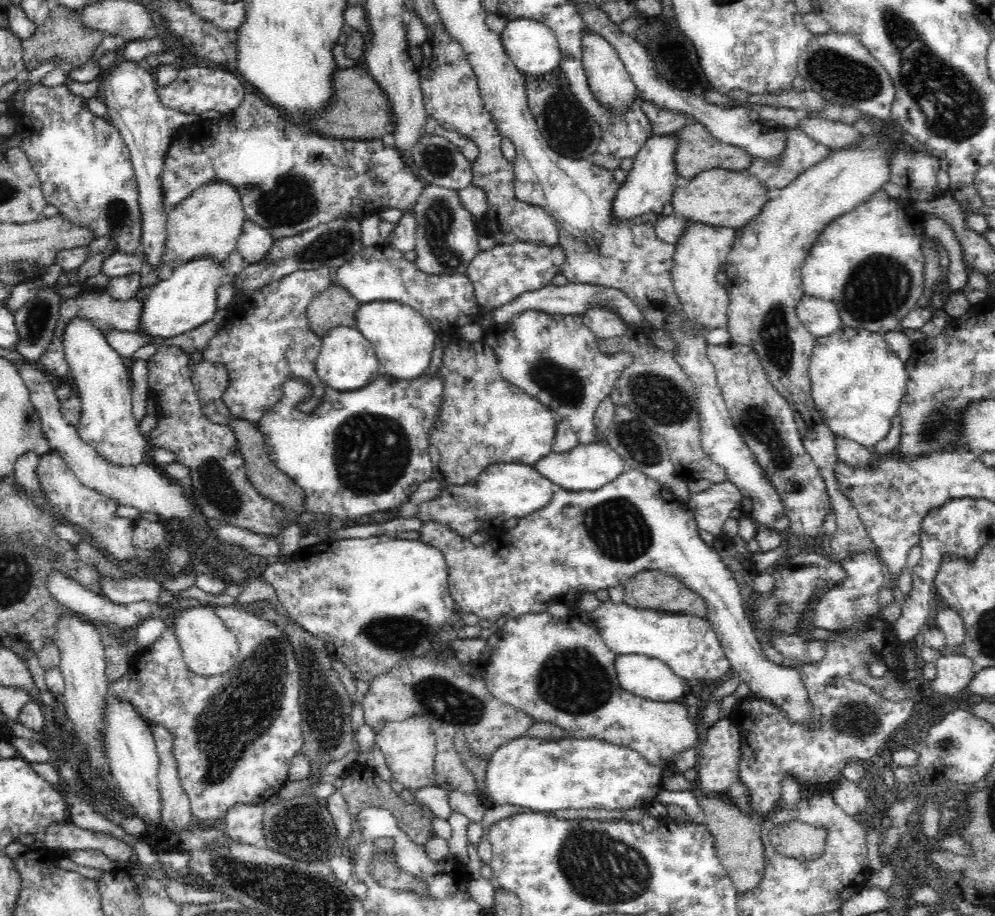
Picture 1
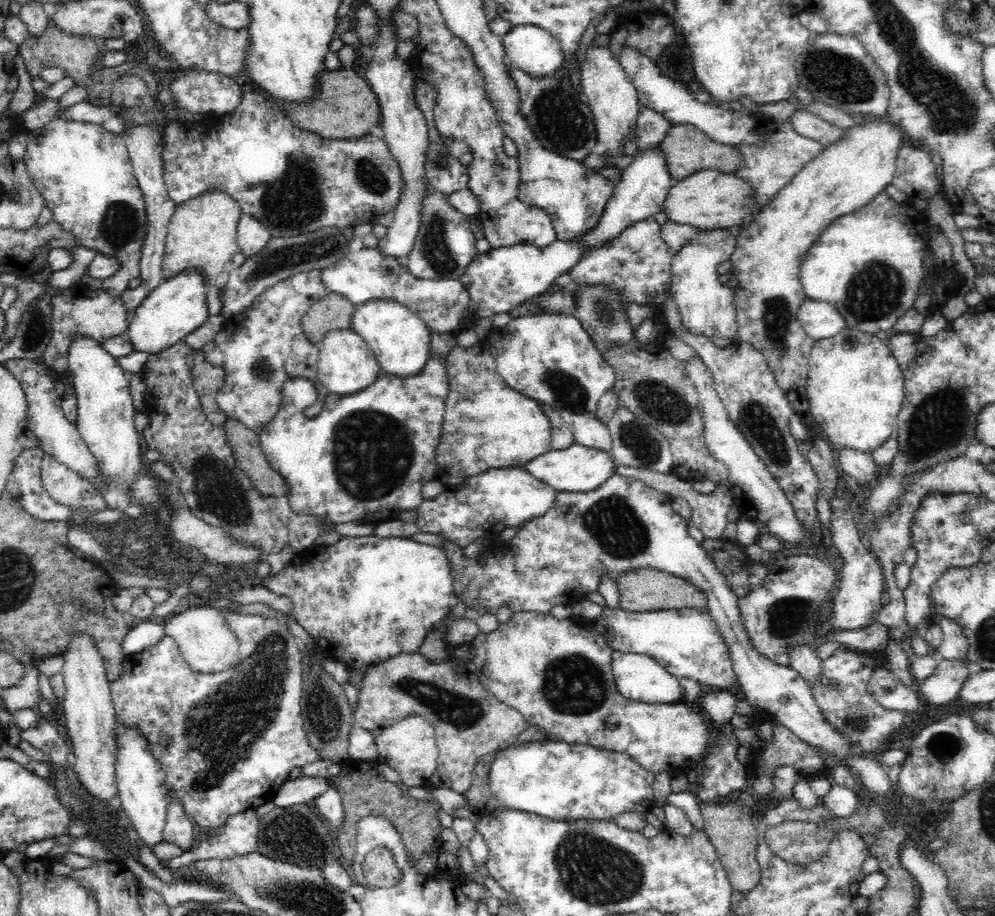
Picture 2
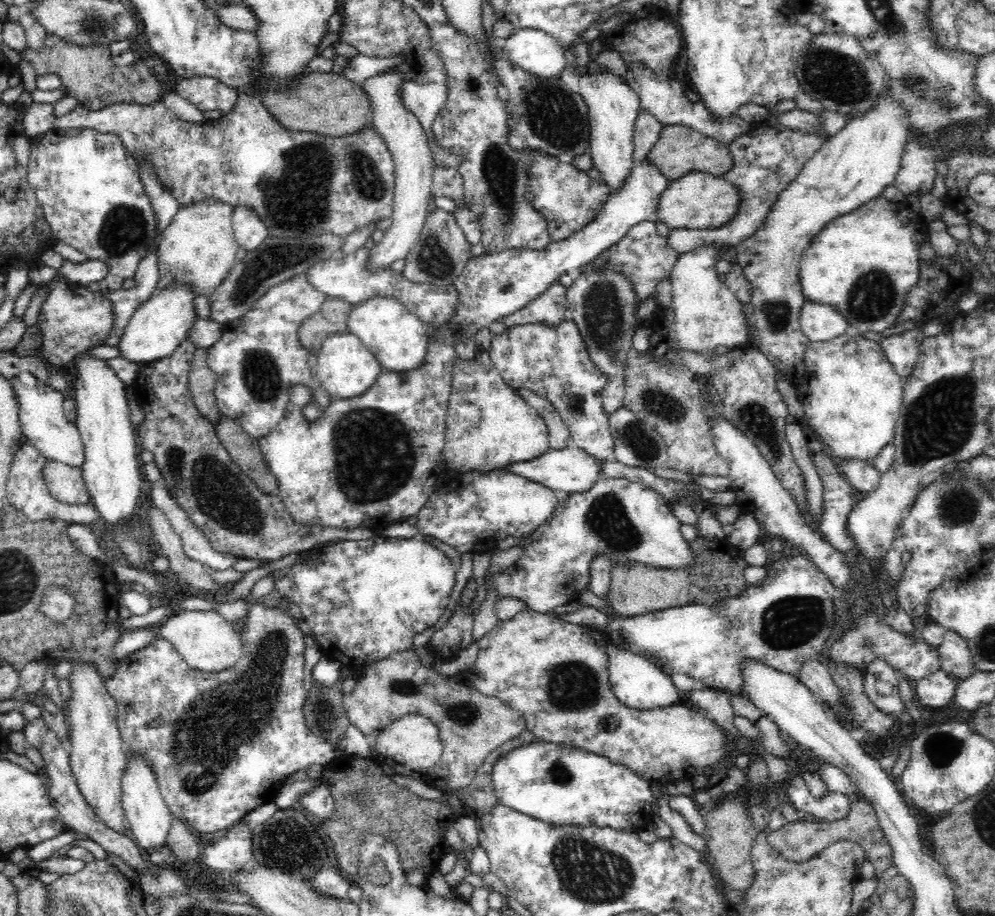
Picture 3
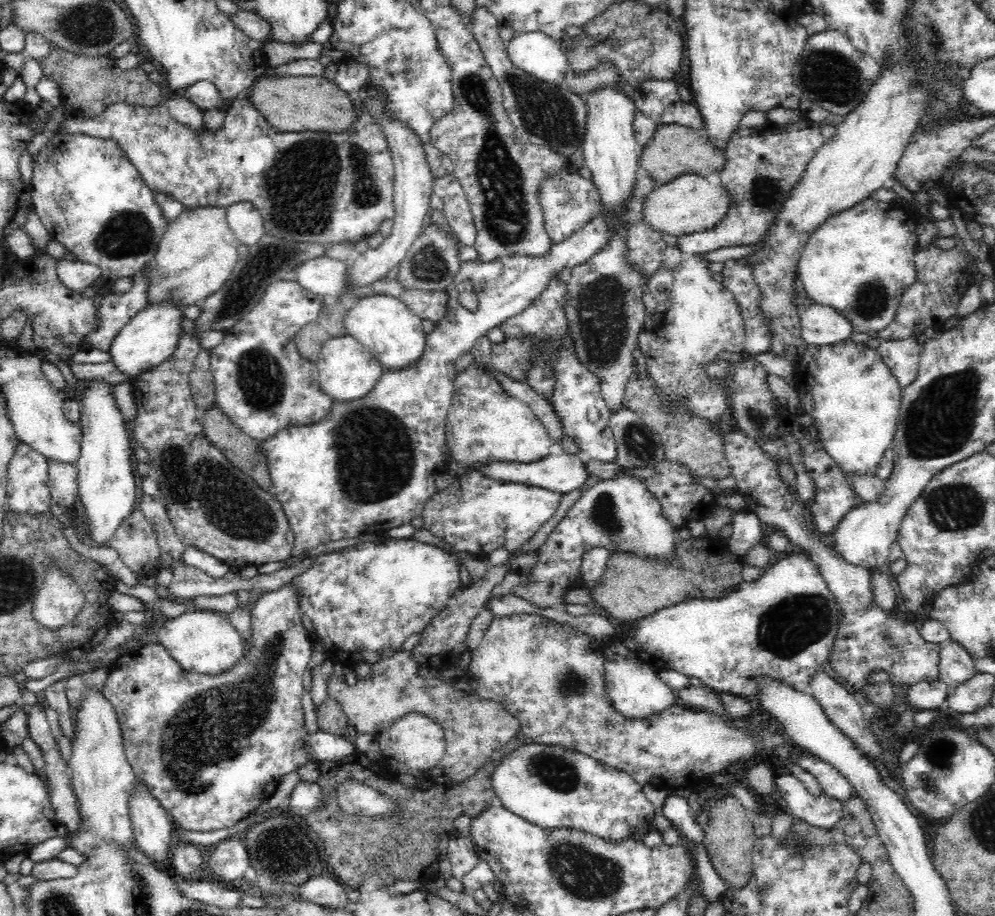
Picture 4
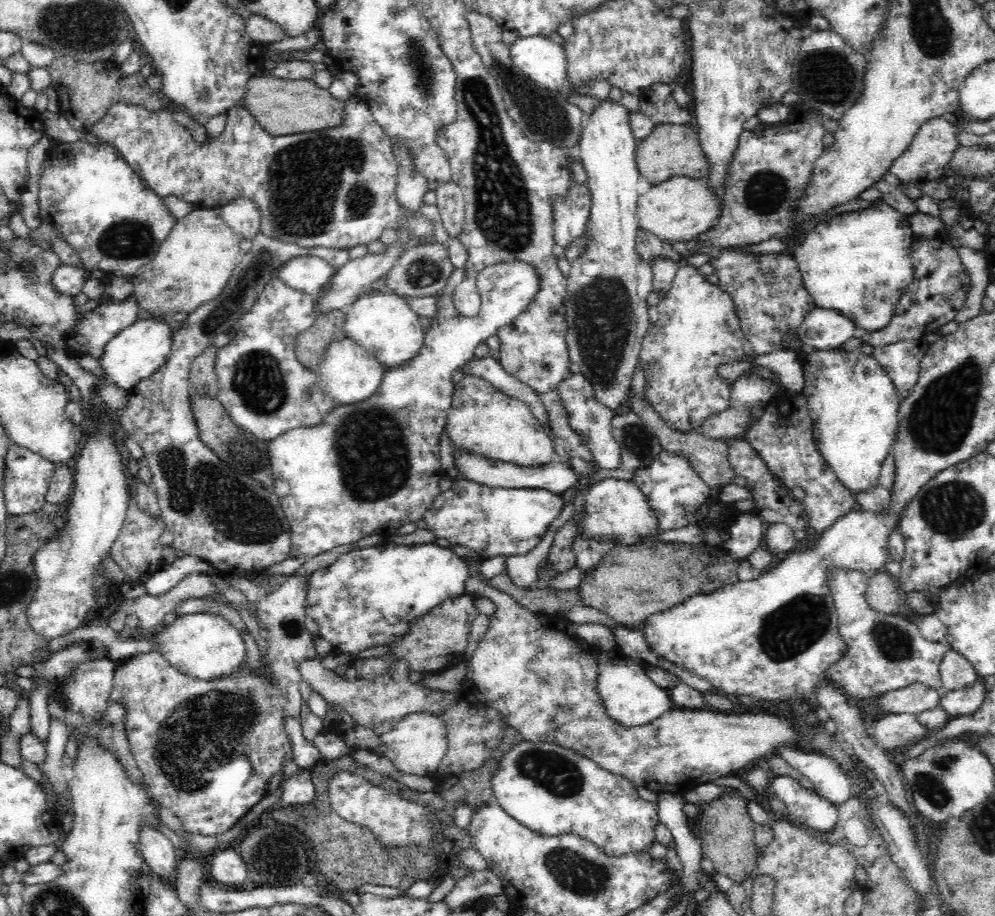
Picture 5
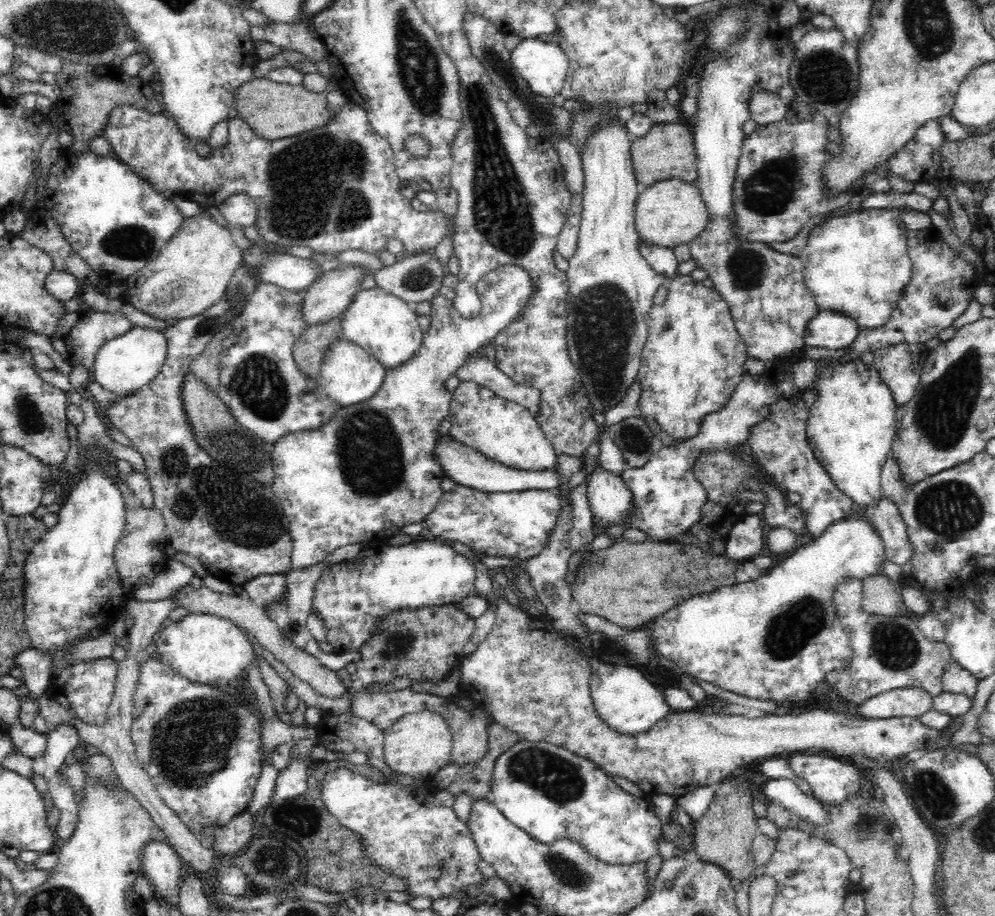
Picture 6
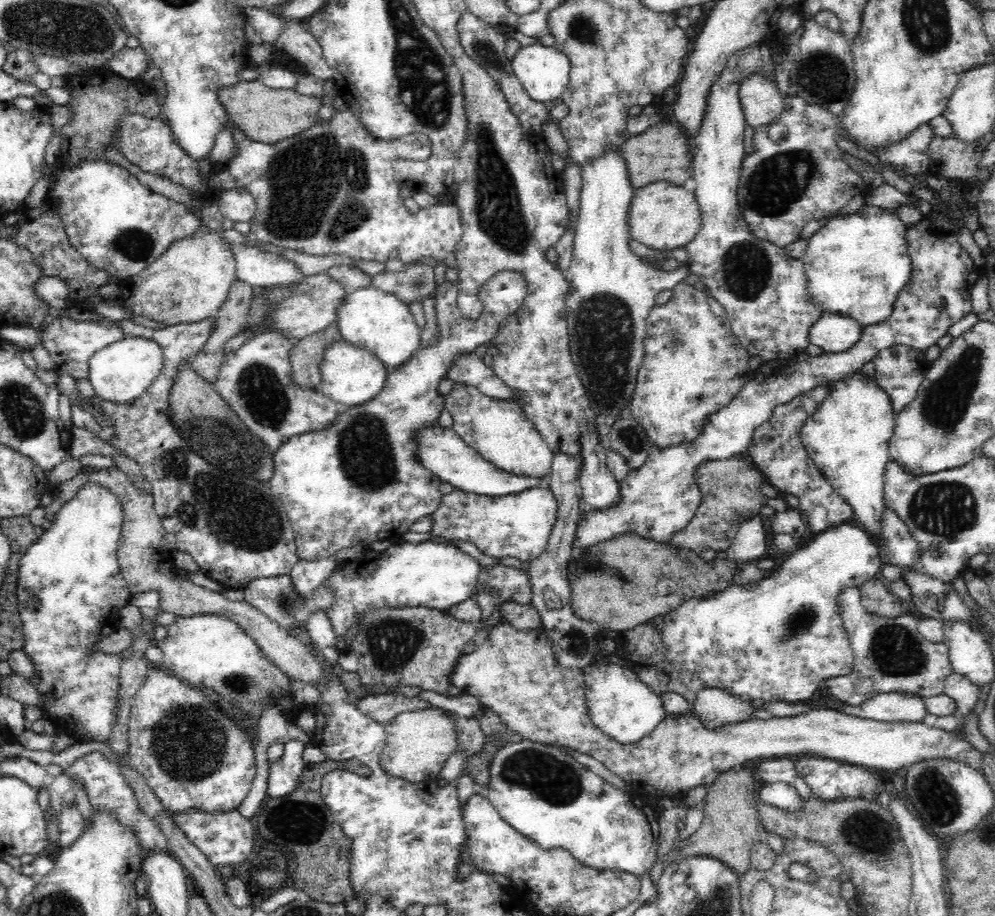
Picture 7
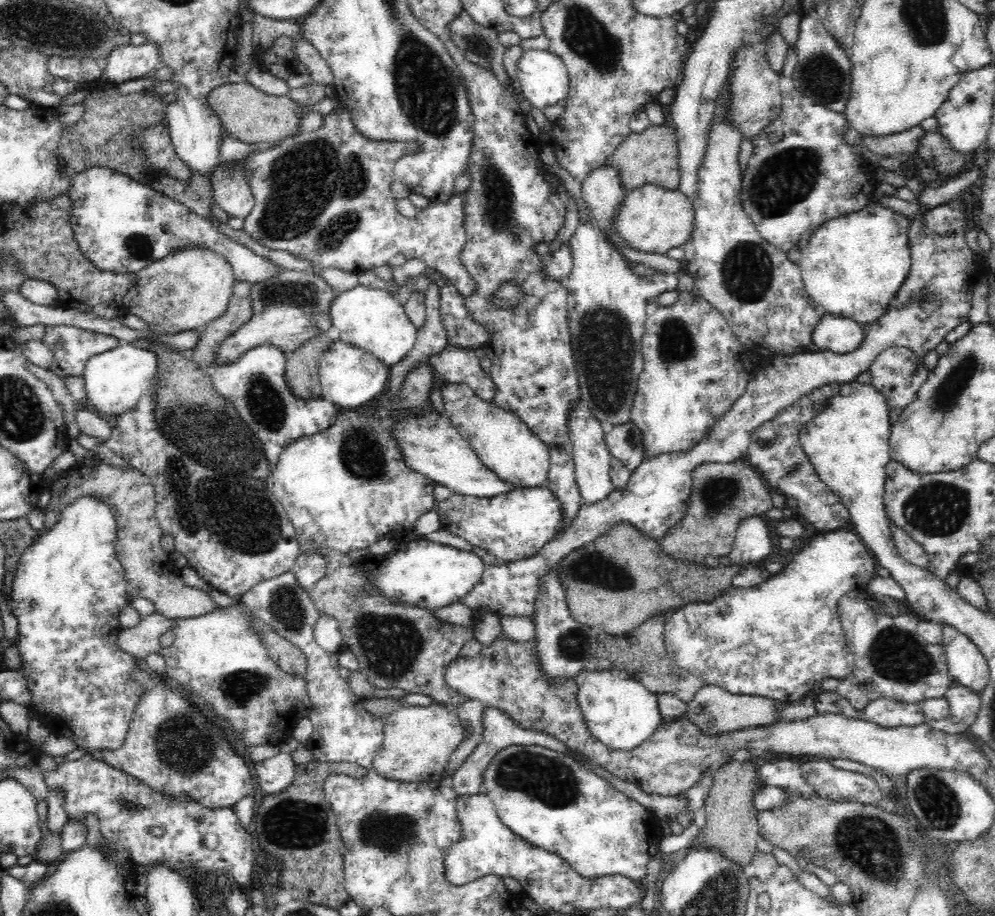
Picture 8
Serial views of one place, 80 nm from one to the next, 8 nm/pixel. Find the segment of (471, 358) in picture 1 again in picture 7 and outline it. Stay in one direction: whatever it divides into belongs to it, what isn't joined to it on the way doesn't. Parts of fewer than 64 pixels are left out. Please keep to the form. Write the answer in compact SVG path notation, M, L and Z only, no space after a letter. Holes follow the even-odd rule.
M454 383L445 396L445 410L453 418L451 427L458 433L458 437L500 471L537 478L551 474L555 452L550 450L545 439L529 421L528 414L516 402L490 398L476 386Z

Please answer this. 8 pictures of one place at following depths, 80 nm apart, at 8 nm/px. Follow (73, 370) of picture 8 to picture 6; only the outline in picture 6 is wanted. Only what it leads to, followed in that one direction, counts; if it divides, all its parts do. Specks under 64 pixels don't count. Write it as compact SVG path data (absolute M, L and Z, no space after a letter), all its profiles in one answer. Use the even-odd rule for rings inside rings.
M87 309L84 312L66 312L60 320L58 332L54 338L48 340L52 342L52 348L61 354L62 360L66 361L72 368L78 368L80 364L87 370L91 370L96 353L111 339L126 333L134 326L122 313L106 313L106 311L96 311Z

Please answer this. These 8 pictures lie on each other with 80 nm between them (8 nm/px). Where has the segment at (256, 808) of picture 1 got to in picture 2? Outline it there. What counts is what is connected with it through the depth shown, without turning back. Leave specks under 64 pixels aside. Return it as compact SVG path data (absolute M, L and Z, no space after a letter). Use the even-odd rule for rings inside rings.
M252 808L233 814L227 819L221 835L203 837L193 850L183 852L162 864L169 869L182 868L196 860L231 858L232 855L256 851L261 820L256 817L254 811Z

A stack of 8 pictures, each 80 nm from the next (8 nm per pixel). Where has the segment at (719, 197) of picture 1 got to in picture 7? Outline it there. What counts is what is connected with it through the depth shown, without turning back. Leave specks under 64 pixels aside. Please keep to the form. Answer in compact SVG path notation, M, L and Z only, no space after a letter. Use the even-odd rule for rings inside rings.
M653 182L636 189L630 204L630 236L634 241L654 248L654 250L672 251L688 245L702 226L701 204L695 192L686 190L672 182Z

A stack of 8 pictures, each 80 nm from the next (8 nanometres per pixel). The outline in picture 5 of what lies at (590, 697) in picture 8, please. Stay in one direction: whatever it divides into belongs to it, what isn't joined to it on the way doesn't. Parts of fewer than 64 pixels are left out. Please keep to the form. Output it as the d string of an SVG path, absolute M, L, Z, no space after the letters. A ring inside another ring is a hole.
M600 654L602 658L602 670L598 670L598 695L601 695L602 703L606 706L606 712L609 712L610 718L617 720L618 723L625 726L638 726L639 724L652 723L655 719L663 716L668 710L672 709L673 700L670 699L670 690L656 686L648 676L646 676L646 667L641 663L638 664L634 660L620 660L617 658L604 658L604 654Z

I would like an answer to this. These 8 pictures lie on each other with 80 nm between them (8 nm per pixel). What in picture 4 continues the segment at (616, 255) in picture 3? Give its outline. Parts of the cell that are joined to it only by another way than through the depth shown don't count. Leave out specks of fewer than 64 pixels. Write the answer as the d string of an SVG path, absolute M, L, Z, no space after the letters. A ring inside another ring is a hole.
M642 221L630 228L626 243L624 258L632 266L640 266L646 276L652 276L662 266L675 268L684 258L677 246L666 244L660 233Z

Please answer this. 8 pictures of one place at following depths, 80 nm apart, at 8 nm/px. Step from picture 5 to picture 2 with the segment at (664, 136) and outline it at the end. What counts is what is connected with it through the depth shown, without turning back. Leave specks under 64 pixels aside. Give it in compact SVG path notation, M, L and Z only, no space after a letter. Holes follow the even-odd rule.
M689 124L672 125L659 146L664 150L670 176L676 182L699 170L718 170L728 174L742 166L743 156L736 146L714 142L707 134Z

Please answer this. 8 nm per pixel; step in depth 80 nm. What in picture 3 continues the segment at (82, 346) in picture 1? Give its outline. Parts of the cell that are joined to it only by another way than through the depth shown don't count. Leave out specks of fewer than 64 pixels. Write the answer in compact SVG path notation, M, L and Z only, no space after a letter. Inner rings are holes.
M84 358L76 360L76 426L82 437L85 462L81 466L86 490L91 504L99 514L99 530L120 522L135 514L140 505L142 474L138 466L136 426L132 426L129 414L128 393L125 386L104 360Z

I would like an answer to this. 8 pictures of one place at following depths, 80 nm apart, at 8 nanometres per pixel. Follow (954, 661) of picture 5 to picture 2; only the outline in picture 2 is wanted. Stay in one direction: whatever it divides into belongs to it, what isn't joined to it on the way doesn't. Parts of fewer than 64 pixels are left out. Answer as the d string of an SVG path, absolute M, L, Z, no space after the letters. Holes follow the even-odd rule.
M938 618L936 624L942 629L943 641L934 650L936 660L966 659L967 638L962 627L953 618Z

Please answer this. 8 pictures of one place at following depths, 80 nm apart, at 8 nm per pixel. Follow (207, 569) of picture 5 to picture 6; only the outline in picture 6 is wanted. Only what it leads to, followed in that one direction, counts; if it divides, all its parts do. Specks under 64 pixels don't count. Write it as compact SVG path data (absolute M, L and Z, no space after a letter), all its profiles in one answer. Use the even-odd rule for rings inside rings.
M169 559L164 564L158 576L154 576L152 582L144 582L140 588L132 591L132 597L142 602L156 602L171 596L173 590L188 585L190 579L195 575L190 566Z

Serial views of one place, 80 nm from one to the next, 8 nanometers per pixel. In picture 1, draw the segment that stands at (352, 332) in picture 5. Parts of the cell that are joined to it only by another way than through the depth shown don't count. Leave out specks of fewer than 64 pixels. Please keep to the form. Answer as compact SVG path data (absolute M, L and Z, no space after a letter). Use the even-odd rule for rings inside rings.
M374 301L361 304L355 319L357 330L374 347L381 373L412 381L426 372L439 332L434 331L425 315L400 302Z

